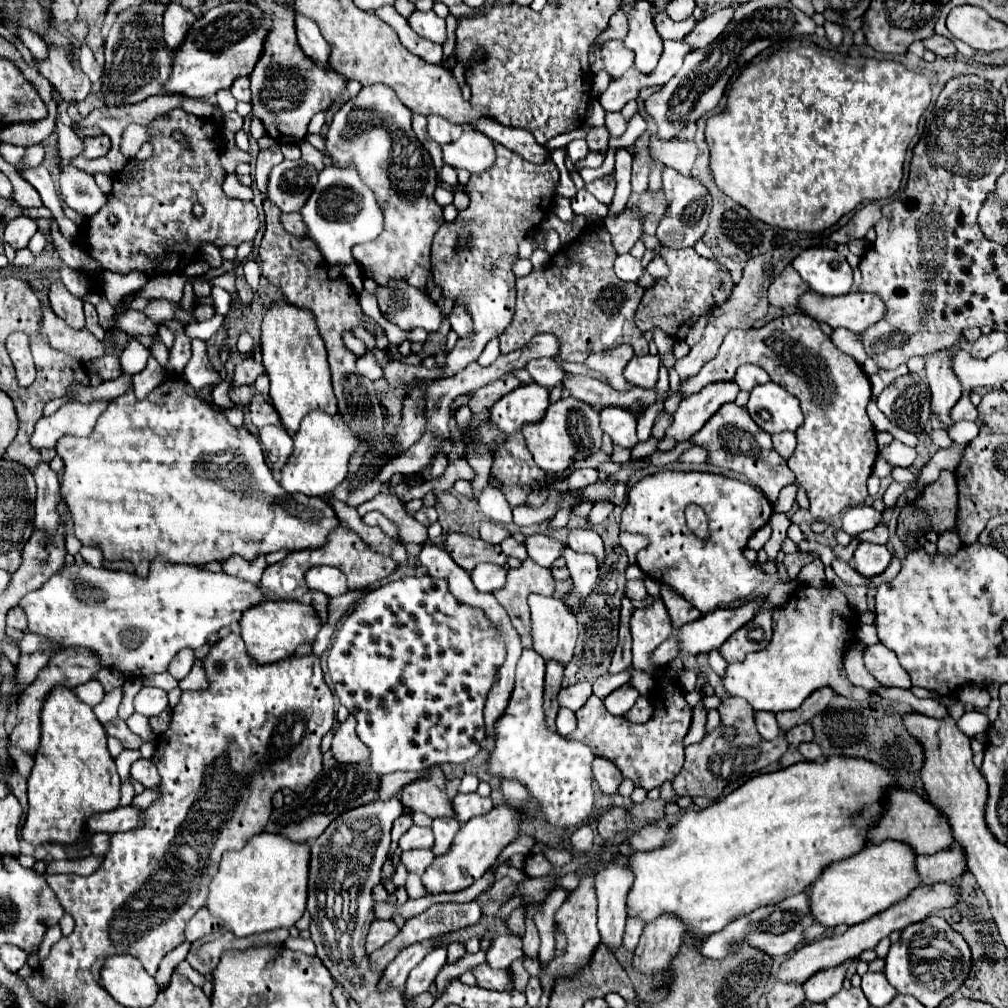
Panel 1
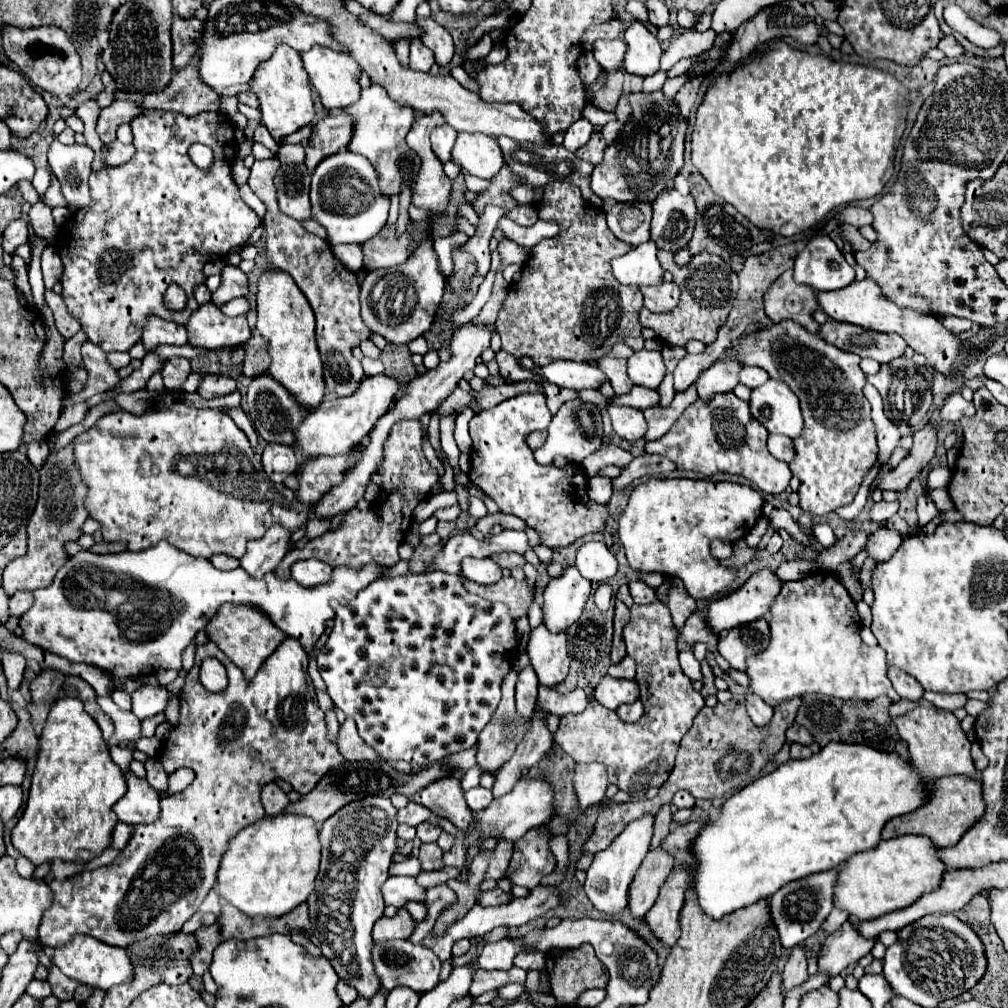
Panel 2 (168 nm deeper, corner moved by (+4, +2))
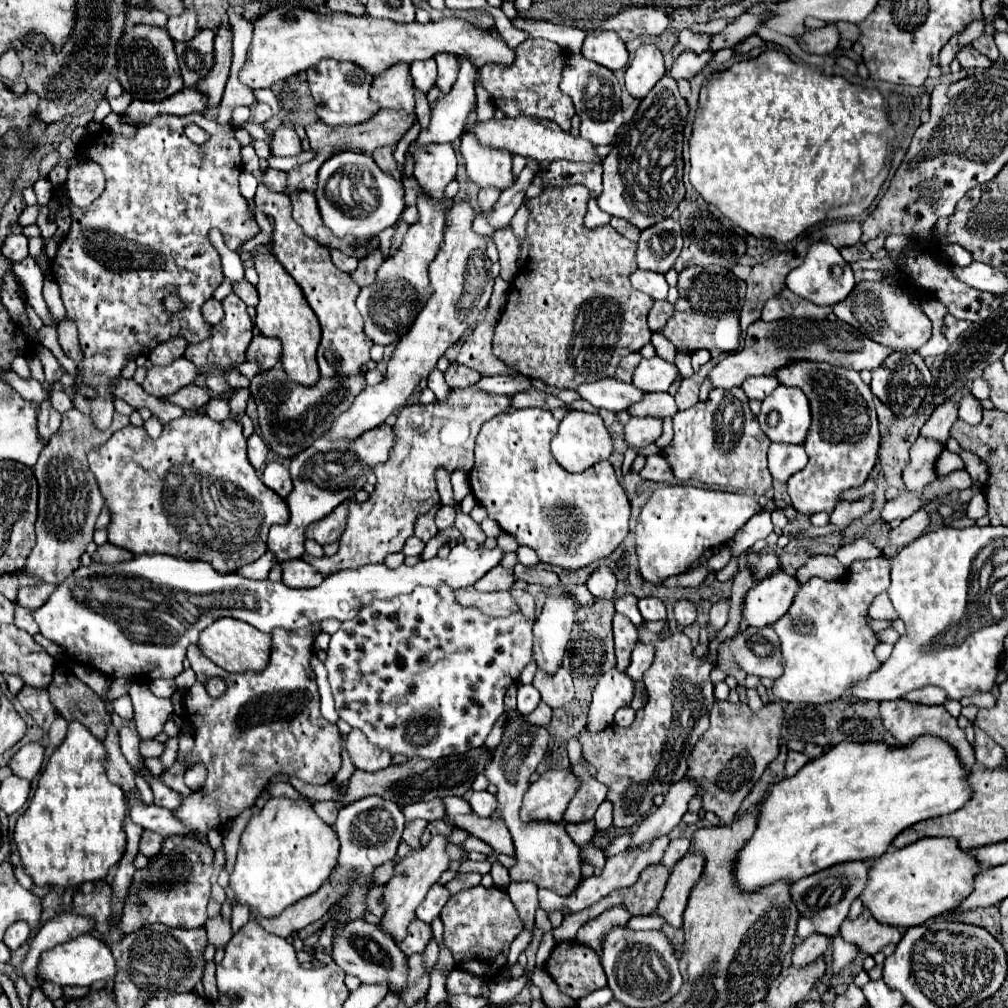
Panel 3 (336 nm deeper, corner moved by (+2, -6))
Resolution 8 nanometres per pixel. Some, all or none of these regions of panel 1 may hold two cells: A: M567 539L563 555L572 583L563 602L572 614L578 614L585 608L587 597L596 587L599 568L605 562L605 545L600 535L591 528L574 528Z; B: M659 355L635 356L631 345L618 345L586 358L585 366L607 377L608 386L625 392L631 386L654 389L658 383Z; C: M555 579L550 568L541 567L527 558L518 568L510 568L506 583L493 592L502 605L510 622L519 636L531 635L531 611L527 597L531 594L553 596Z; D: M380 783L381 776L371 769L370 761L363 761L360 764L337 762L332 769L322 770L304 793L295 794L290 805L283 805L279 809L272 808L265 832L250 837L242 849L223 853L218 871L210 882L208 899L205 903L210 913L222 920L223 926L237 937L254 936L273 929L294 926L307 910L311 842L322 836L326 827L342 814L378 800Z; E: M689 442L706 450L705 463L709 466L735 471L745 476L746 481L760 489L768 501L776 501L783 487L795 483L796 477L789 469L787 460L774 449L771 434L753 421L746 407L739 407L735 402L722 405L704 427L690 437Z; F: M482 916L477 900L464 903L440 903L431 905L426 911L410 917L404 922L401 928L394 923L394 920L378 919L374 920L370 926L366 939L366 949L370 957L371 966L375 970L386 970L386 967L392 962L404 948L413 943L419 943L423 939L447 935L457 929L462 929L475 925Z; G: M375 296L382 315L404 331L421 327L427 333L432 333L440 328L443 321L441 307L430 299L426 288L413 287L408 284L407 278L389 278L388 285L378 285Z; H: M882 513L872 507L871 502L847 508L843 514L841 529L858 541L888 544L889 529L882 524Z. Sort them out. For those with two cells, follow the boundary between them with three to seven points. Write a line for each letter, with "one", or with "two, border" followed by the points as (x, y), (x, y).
A: two, border (567, 547), (578, 552), (590, 554), (599, 567)
B: two, border (634, 355), (622, 371), (623, 377), (630, 386)
C: one
D: two, border (265, 832), (282, 834), (295, 841), (310, 842)
E: one
F: two, border (401, 928), (389, 941), (369, 954)
G: one
H: two, border (881, 522), (873, 528), (861, 530), (853, 535)

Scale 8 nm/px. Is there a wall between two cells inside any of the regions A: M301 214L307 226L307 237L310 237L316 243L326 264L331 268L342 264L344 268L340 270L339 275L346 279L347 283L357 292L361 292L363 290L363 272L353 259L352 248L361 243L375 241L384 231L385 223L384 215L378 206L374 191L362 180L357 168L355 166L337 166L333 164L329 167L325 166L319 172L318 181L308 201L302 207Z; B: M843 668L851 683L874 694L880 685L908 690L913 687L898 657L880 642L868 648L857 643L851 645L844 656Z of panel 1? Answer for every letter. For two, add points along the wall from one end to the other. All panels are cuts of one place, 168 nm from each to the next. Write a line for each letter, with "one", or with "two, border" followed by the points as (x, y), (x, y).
A: one
B: two, border (867, 648), (861, 654), (862, 662), (867, 671), (880, 684)

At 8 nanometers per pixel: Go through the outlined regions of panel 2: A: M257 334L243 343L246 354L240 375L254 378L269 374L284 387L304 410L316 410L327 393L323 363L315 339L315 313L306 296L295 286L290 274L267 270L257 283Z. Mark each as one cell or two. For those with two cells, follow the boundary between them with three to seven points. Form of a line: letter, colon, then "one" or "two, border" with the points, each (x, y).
A: two, border (256, 334), (266, 342), (266, 352), (270, 360), (266, 372)

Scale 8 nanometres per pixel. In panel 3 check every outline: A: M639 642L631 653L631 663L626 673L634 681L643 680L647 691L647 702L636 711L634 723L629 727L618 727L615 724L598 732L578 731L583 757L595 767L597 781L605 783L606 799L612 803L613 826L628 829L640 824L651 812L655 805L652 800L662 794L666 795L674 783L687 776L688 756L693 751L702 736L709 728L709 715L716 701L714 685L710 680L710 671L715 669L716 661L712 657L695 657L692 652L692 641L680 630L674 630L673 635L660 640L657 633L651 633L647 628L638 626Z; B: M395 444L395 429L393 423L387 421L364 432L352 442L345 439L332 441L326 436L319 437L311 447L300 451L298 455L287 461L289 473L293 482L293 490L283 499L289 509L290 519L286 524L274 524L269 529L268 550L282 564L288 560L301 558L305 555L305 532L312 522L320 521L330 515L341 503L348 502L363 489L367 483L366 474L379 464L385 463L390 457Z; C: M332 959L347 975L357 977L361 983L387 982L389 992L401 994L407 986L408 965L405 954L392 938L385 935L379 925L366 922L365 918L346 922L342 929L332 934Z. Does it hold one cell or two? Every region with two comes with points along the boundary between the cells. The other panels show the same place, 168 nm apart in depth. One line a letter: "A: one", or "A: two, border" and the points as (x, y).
A: two, border (639, 642), (650, 641), (654, 647), (654, 658), (644, 671), (643, 679)
B: one
C: one

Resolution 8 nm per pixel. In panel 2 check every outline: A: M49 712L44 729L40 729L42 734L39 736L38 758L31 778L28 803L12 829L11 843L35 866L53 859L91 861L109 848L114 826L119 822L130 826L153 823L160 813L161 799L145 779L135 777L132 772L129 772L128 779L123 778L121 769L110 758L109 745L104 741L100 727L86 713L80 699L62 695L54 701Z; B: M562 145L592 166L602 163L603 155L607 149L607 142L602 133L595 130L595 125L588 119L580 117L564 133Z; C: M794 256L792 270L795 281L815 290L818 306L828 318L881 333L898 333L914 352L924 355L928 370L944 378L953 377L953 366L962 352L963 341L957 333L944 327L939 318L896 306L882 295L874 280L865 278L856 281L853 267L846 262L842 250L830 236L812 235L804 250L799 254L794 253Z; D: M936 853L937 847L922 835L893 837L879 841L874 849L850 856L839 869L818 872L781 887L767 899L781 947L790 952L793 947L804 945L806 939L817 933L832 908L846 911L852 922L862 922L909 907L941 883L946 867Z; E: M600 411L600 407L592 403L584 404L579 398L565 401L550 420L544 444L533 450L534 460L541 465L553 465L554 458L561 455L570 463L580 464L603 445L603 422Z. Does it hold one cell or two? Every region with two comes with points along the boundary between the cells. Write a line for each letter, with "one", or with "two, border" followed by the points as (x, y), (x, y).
A: two, border (127, 779), (125, 792), (111, 807), (111, 811), (118, 822)
B: two, border (594, 129), (585, 143), (574, 153)
C: two, border (854, 281), (842, 288), (816, 292)
D: two, border (838, 869), (832, 890), (832, 903), (834, 907)
E: one

